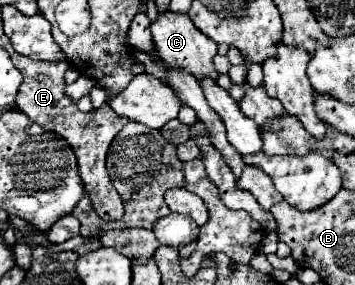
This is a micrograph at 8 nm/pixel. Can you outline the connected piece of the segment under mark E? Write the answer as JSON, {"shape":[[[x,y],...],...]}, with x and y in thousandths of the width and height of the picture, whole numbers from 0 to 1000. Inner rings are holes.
{"shape":[[[56,200],[68,214],[51,221],[68,263],[68,284],[51,312],[45,333],[45,375],[51,389],[62,389],[68,404],[79,404],[85,425],[107,432],[118,453],[130,460],[152,460],[163,467],[175,488],[192,495],[192,509],[203,516],[214,558],[220,558],[220,614],[237,642],[237,663],[259,705],[265,740],[304,775],[327,775],[344,761],[349,747],[349,719],[338,705],[338,684],[321,670],[321,649],[304,621],[299,600],[299,537],[304,516],[315,502],[315,488],[332,474],[332,460],[361,432],[349,411],[332,411],[310,368],[287,368],[270,389],[254,396],[231,396],[220,389],[214,361],[180,333],[180,256],[192,242],[186,221],[158,221],[158,214],[85,214],[79,200]]]}

